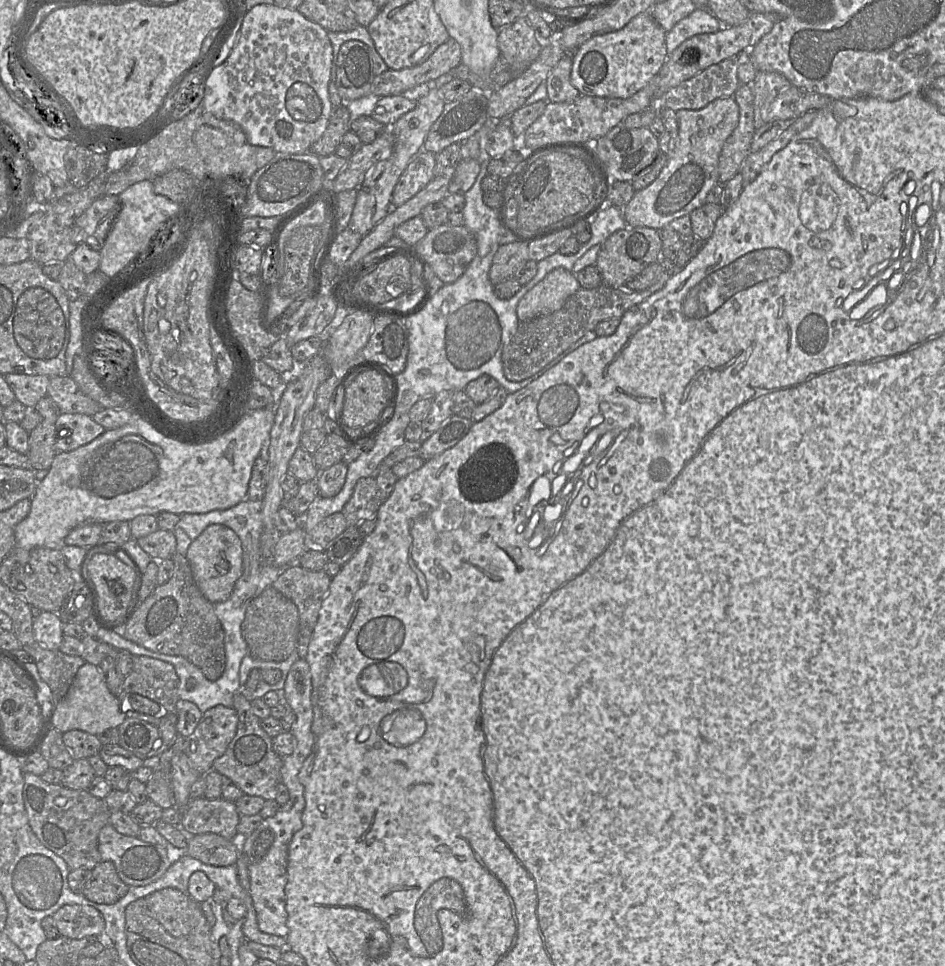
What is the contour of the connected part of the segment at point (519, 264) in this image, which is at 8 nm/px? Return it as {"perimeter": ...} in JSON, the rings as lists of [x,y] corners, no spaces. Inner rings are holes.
{"perimeter":[[[514,241],[500,245],[489,270],[489,279],[494,285],[514,278],[528,261],[528,243]]]}

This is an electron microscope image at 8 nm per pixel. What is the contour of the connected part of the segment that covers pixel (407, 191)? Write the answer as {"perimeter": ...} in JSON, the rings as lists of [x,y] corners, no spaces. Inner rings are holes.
{"perimeter":[[[423,149],[409,162],[393,190],[391,209],[407,202],[434,178],[435,164],[435,154]]]}

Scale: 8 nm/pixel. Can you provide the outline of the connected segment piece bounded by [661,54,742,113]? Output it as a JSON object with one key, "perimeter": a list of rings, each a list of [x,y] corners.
{"perimeter":[[[741,54],[727,58],[717,64],[709,66],[692,78],[681,82],[661,97],[661,107],[673,113],[681,109],[699,110],[716,99],[733,96],[741,85],[737,75],[741,60]]]}

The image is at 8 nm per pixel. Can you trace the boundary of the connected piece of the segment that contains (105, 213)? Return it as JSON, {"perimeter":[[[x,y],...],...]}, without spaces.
{"perimeter":[[[102,195],[97,198],[72,225],[72,242],[86,243],[100,251],[107,234],[120,211],[118,195]]]}

